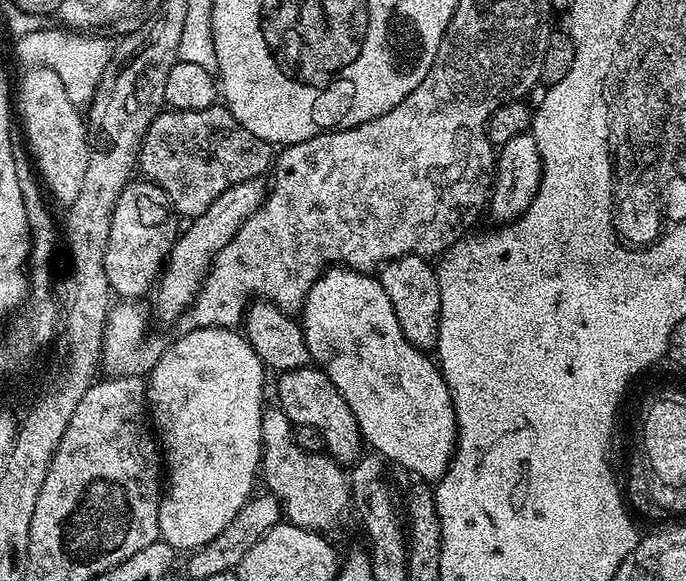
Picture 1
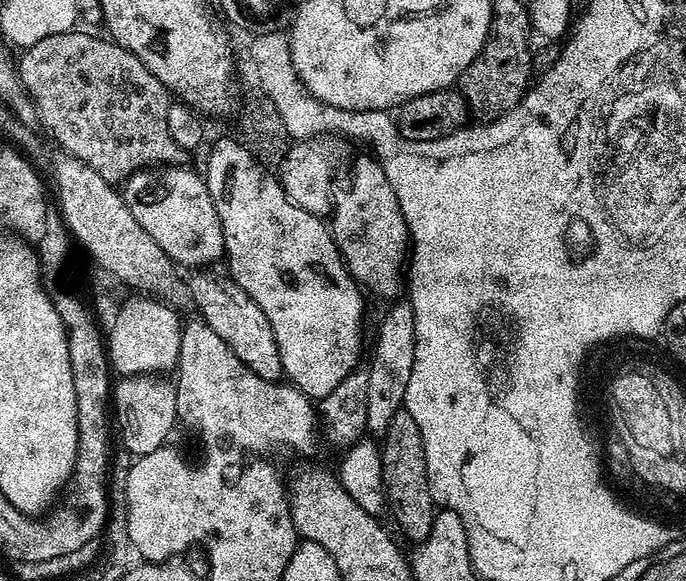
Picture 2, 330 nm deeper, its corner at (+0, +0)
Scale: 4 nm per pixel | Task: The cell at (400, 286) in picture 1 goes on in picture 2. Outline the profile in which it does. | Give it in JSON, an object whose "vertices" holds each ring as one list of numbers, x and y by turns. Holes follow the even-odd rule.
{"vertices":[[365,154,353,162,348,189,340,197,335,197,334,207,330,213,330,227,334,242,340,251,340,257,344,259,345,266,348,267,348,271,356,279,357,284,363,286,369,293,372,291,381,296,384,302,395,301,405,291,406,261,410,256,408,227,398,198,394,194,394,186,390,186,384,168,375,156]]}

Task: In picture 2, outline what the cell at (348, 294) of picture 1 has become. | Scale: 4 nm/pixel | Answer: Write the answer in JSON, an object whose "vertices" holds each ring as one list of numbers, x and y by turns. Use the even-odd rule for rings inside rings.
{"vertices":[[227,138,217,139,212,145,213,148,208,152,208,169,203,169,202,175,210,190,210,198,214,198,214,210,218,210,218,222,222,222,222,234,224,235,224,255,226,257,227,271,233,280,262,306,262,314,270,318,270,326,274,330,274,338,278,342,278,354,282,354,282,366,284,376,291,383,295,384,300,391,305,392,310,398,319,398,330,394,342,378,346,378,352,372,357,371,360,360,360,351,364,348,364,296,361,285,357,284,356,279,348,271,344,264,344,259,340,257,338,246,332,237,331,227,321,217,315,216,313,212,302,210,295,202,288,199,284,193,284,188,280,185,279,179,269,169,261,166,259,159,254,155,253,149,247,143,239,139]]}

